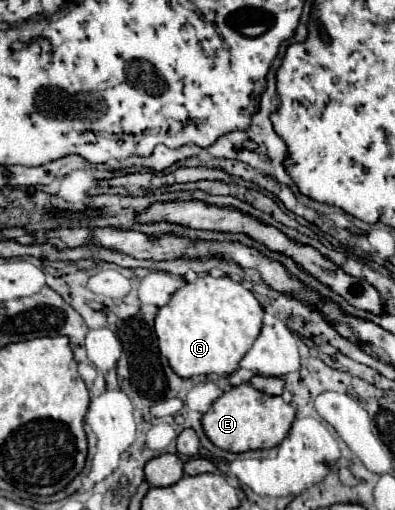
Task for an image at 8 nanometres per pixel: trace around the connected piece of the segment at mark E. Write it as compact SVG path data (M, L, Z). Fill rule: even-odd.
M242 383L222 393L212 403L212 407L202 415L202 429L216 447L230 453L244 453L250 449L270 449L280 445L290 431L294 415L294 407L284 403L282 397L266 395L250 387L250 383Z

